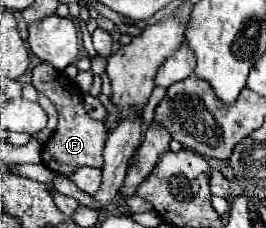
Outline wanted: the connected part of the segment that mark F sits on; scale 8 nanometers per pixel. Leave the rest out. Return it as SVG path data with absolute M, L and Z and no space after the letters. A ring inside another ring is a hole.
M45 62L37 64L31 72L33 72L33 86L37 88L37 92L45 94L59 112L57 130L51 136L51 140L43 146L43 154L41 154L43 164L49 170L57 174L65 174L65 176L71 176L81 166L103 168L103 148L107 140L107 128L103 126L103 122L89 118L89 114L83 108L83 96L77 90L77 84L69 80L63 72L55 72Z

